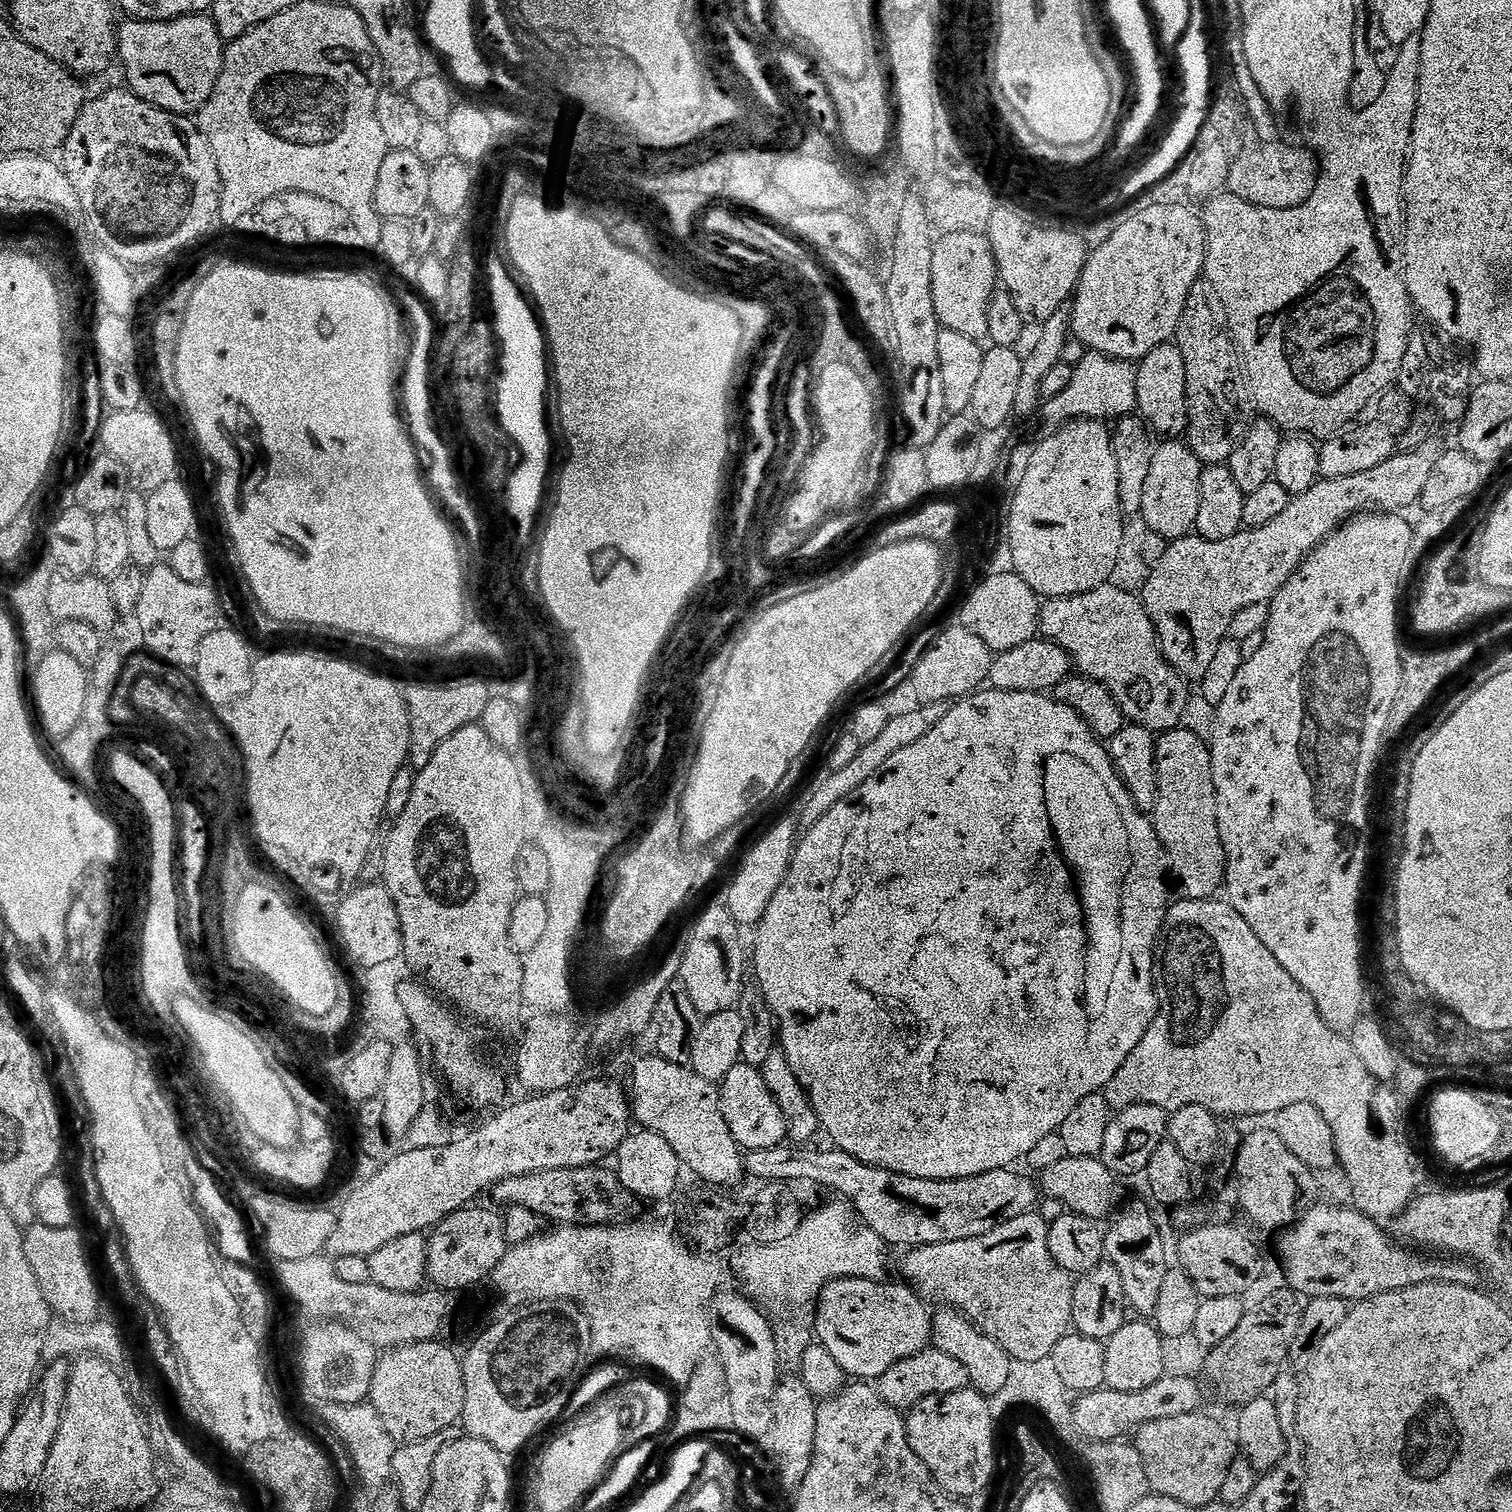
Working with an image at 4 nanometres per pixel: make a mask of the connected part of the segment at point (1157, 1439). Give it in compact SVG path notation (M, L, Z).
M1197 1410L1178 1418L1162 1418L1145 1424L1134 1436L1135 1448L1144 1459L1148 1487L1157 1496L1174 1498L1203 1510L1220 1499L1222 1482L1238 1458L1238 1444L1216 1420Z

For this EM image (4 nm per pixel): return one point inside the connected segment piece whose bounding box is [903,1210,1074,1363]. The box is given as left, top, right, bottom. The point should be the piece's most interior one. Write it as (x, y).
(1007, 1283)

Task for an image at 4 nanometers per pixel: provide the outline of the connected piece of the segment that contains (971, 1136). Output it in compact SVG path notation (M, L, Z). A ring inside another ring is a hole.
M980 690L980 691L977 691L977 692L976 692L976 693L975 693L975 694L973 694L973 695L971 695L971 696L969 696L969 697L967 697L967 698L965 698L965 699L963 699L963 700L961 700L961 701L959 701L959 702L956 702L956 703L953 703L953 704L952 704L952 705L951 705L951 707L949 707L949 709L948 709L948 713L947 713L947 714L946 714L946 718L942 718L942 722L938 722L938 726L934 726L934 730L930 730L930 734L926 734L926 738L924 738L924 739L923 739L923 741L922 741L922 742L918 742L918 743L917 743L917 744L916 744L916 746L915 746L915 748L907 748L907 749L906 749L906 750L902 750L902 754L901 754L901 755L900 755L900 756L895 756L895 757L894 757L894 758L890 758L890 759L889 759L889 760L888 760L888 761L887 761L887 762L886 762L886 766L885 766L885 767L884 767L884 768L883 768L883 770L882 770L882 771L880 771L880 773L879 773L879 774L877 774L877 776L875 776L875 777L874 777L874 778L870 778L870 782L866 782L866 786L862 786L862 790L858 790L858 791L857 791L857 792L856 792L856 793L855 793L855 794L853 794L853 795L852 795L852 796L850 796L850 797L848 797L848 799L847 799L847 800L845 800L845 801L844 801L844 803L842 803L842 804L839 804L839 805L838 805L838 806L834 806L834 810L830 810L830 811L829 811L829 812L827 812L827 814L826 814L826 815L824 815L824 817L823 817L823 818L821 818L821 819L820 819L820 820L819 820L819 821L818 821L818 823L816 823L816 824L813 824L813 825L811 825L811 828L810 828L810 829L809 829L809 830L808 830L808 833L806 833L806 834L805 834L805 836L804 836L804 833L803 833L803 836L802 836L802 839L801 839L801 840L800 840L800 841L799 841L799 843L797 843L797 846L796 846L796 853L795 853L795 854L794 854L794 858L793 858L793 859L792 859L792 865L791 865L791 866L790 866L790 870L789 870L789 871L788 871L788 873L787 873L787 874L786 874L786 878L785 878L785 879L784 879L784 881L783 881L783 882L782 882L782 886L781 886L781 887L780 887L780 889L779 889L779 890L778 890L778 891L776 891L776 894L775 894L775 896L774 896L774 898L773 898L773 899L772 899L772 901L771 901L771 902L770 902L770 906L769 906L769 907L768 907L768 909L767 909L767 910L766 910L766 914L765 914L765 915L764 915L764 916L763 916L763 917L762 917L762 919L761 919L761 920L760 920L760 923L759 923L759 925L758 925L758 927L757 927L757 928L756 928L756 929L755 929L755 932L756 932L756 931L757 931L757 932L756 932L756 980L757 980L757 982L758 982L758 983L760 983L760 992L761 992L761 994L762 994L762 995L764 995L764 1000L765 1000L765 1002L766 1002L766 1003L768 1003L768 1006L766 1006L766 1008L767 1008L767 1011L768 1011L768 1012L769 1012L769 1013L772 1013L772 1014L774 1014L774 1017L775 1017L775 1023L776 1023L776 1024L777 1024L777 1025L778 1025L778 1040L779 1040L779 1036L780 1036L780 1044L781 1044L781 1046L782 1046L782 1047L784 1047L784 1056L785 1056L785 1058L784 1058L784 1057L783 1057L783 1059L784 1059L784 1060L785 1060L785 1061L786 1061L786 1064L787 1064L787 1067L788 1067L788 1068L789 1068L789 1069L790 1069L790 1071L791 1071L791 1073L792 1073L792 1075L793 1075L793 1076L795 1076L795 1077L796 1077L796 1079L797 1079L797 1080L799 1080L799 1081L800 1081L800 1083L801 1083L801 1085L802 1085L802 1087L803 1087L803 1089L804 1089L804 1091L805 1091L805 1092L807 1092L807 1093L808 1093L808 1099L809 1099L809 1100L811 1100L811 1102L812 1102L812 1109L813 1109L813 1110L815 1110L815 1112L816 1112L816 1117L818 1117L818 1119L820 1119L820 1127L821 1127L821 1129L823 1129L823 1131L824 1131L824 1132L825 1132L825 1133L826 1133L826 1132L827 1132L827 1131L828 1131L828 1136L829 1136L829 1138L830 1138L830 1139L832 1139L832 1140L829 1140L829 1141L831 1141L831 1143L832 1143L832 1144L833 1144L833 1145L835 1145L835 1147L837 1147L837 1148L839 1148L839 1149L840 1149L840 1151L842 1151L842 1152L845 1152L845 1153L846 1153L846 1154L850 1154L850 1155L851 1155L851 1156L853 1156L853 1157L854 1157L854 1158L858 1158L858 1159L859 1159L859 1160L860 1160L860 1161L862 1161L862 1162L863 1162L863 1164L869 1164L869 1165L870 1165L870 1166L878 1166L878 1167L879 1167L879 1168L885 1168L885 1169L886 1169L886 1170L890 1170L890 1171L891 1171L891 1172L897 1172L897 1173L898 1173L898 1174L902 1174L902 1175L903 1175L903 1176L913 1176L913 1178L914 1178L914 1179L916 1179L916 1180L961 1180L961 1179L962 1179L962 1178L974 1178L974 1177L975 1177L975 1176L981 1176L981 1175L982 1175L982 1174L986 1174L986 1173L987 1173L987 1172L993 1172L993 1171L994 1171L994 1170L1002 1170L1002 1169L1003 1169L1003 1168L1006 1168L1006 1169L1011 1169L1011 1168L1012 1168L1012 1167L1013 1167L1013 1166L1016 1166L1016 1163L1018 1163L1018 1162L1019 1162L1019 1160L1020 1160L1020 1163L1021 1163L1021 1161L1023 1161L1023 1160L1024 1160L1024 1159L1025 1159L1025 1158L1026 1158L1026 1157L1027 1157L1027 1156L1028 1156L1028 1155L1029 1155L1029 1154L1030 1154L1030 1150L1034 1150L1034 1146L1038 1146L1038 1142L1042 1142L1042 1140L1043 1140L1043 1139L1044 1139L1044 1138L1046 1138L1046 1137L1047 1137L1047 1136L1054 1136L1054 1135L1057 1135L1057 1133L1059 1133L1059 1130L1060 1130L1060 1127L1061 1127L1061 1126L1062 1126L1062 1122L1066 1122L1066 1118L1070 1118L1070 1114L1071 1114L1071 1113L1072 1113L1072 1111L1074 1111L1074 1109L1075 1109L1075 1108L1077 1108L1077 1107L1078 1107L1078 1105L1080 1105L1080 1103L1082 1103L1082 1101L1083 1101L1083 1100L1084 1100L1084 1099L1086 1099L1086 1097L1088 1097L1088 1096L1094 1096L1094 1095L1097 1095L1097 1093L1099 1093L1099 1092L1100 1092L1100 1091L1101 1091L1101 1089L1103 1089L1103 1087L1104 1087L1104 1085L1105 1085L1105 1084L1107 1084L1107 1083L1108 1083L1108 1080L1109 1080L1109 1079L1110 1079L1110 1078L1114 1078L1114 1077L1115 1077L1115 1076L1116 1076L1116 1073L1117 1073L1117 1072L1119 1072L1119 1071L1120 1071L1120 1069L1121 1069L1121 1068L1123 1068L1123 1067L1124 1067L1124 1063L1126 1063L1126 1062L1127 1062L1127 1061L1128 1061L1128 1060L1129 1060L1129 1059L1130 1059L1130 1057L1131 1057L1131 1056L1132 1056L1132 1054L1133 1054L1133 1052L1135 1052L1135 1050L1136 1050L1136 1047L1137 1047L1137 1046L1139 1046L1139 1045L1140 1045L1140 1044L1141 1044L1141 1043L1142 1043L1142 1042L1143 1042L1143 1041L1144 1041L1144 1036L1145 1036L1145 1034L1146 1034L1146 1033L1147 1033L1147 1032L1148 1032L1148 1028L1149 1028L1149 1027L1150 1027L1150 1026L1151 1026L1151 1025L1152 1025L1152 1023L1153 1023L1153 1022L1154 1022L1154 1018L1155 1018L1155 1017L1156 1017L1156 1015L1158 1015L1158 1001L1157 1001L1157 999L1156 999L1156 980L1155 980L1155 979L1154 979L1154 978L1153 978L1153 977L1152 977L1152 970L1153 970L1153 968L1155 968L1155 967L1156 967L1156 945L1157 945L1157 943L1158 943L1158 941L1159 941L1159 939L1160 939L1160 933L1161 933L1161 932L1163 932L1163 931L1164 931L1164 920L1165 920L1165 919L1166 919L1166 917L1168 917L1168 910L1169 910L1169 907L1170 907L1170 899L1169 899L1169 900L1168 900L1168 888L1169 888L1169 892L1170 892L1170 869L1169 869L1169 866L1168 866L1168 861L1167 861L1167 859L1166 859L1166 853L1165 853L1165 850L1164 850L1164 846L1163 846L1163 844L1161 844L1161 842L1160 842L1160 839L1159 839L1159 838L1158 838L1158 834L1157 834L1157 833L1156 833L1156 825L1155 825L1155 823L1153 823L1153 821L1152 821L1152 820L1151 820L1151 819L1149 819L1149 817L1148 817L1148 816L1147 816L1147 815L1145 815L1145 813L1143 813L1143 812L1140 812L1140 811L1139 811L1139 810L1138 810L1138 806L1137 806L1137 805L1136 805L1136 804L1135 804L1135 803L1134 803L1134 801L1132 801L1132 799L1131 799L1131 798L1130 798L1130 794L1129 794L1129 793L1128 793L1128 791L1127 791L1127 790L1126 790L1126 786L1125 786L1125 785L1124 785L1124 783L1123 783L1123 782L1122 782L1122 778L1121 778L1121 777L1120 777L1120 776L1119 776L1119 774L1118 774L1118 773L1117 773L1117 772L1116 772L1116 767L1114 767L1114 765L1113 765L1113 764L1112 764L1112 759L1111 759L1111 758L1109 758L1109 757L1108 757L1108 750L1107 750L1107 747L1105 747L1105 745L1104 745L1104 744L1103 744L1103 743L1101 743L1101 741L1099 741L1099 740L1097 740L1097 739L1096 739L1096 736L1095 736L1095 734L1093 734L1093 732L1092 732L1092 731L1090 731L1090 729L1088 729L1088 727L1087 727L1087 726L1086 726L1086 722L1082 722L1082 718L1081 718L1081 717L1080 717L1080 716L1079 716L1079 715L1078 715L1078 713L1076 713L1076 712L1075 712L1075 711L1074 711L1074 710L1070 710L1070 706L1066 706L1066 705L1065 705L1065 704L1059 704L1059 703L1058 703L1058 702L1057 702L1057 701L1056 701L1056 700L1054 700L1054 699L1051 699L1051 698L1049 698L1049 697L1048 697L1048 696L1047 696L1047 695L1044 695L1044 694L1041 694L1041 693L1039 693L1039 692L998 692L998 691L995 691L995 690Z

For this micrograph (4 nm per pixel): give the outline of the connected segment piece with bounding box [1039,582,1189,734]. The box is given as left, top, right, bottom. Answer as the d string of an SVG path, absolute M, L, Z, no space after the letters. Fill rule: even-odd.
M1116 582L1100 584L1094 590L1083 592L1077 596L1054 596L1043 601L1040 610L1040 631L1039 635L1045 640L1062 646L1062 650L1066 650L1072 655L1073 665L1083 675L1089 676L1091 680L1102 682L1102 686L1106 686L1110 690L1110 694L1114 694L1114 698L1118 702L1118 706L1122 706L1125 717L1133 724L1141 724L1144 728L1148 728L1154 734L1163 734L1172 731L1174 728L1181 727L1184 711L1188 708L1188 688L1183 676L1178 675L1171 666L1168 665L1168 659L1165 658L1164 652L1160 648L1160 640L1156 637L1156 628L1152 624L1152 619L1148 616L1147 610L1144 608L1143 599L1139 595L1136 596L1132 592L1127 592L1124 588L1119 588Z

